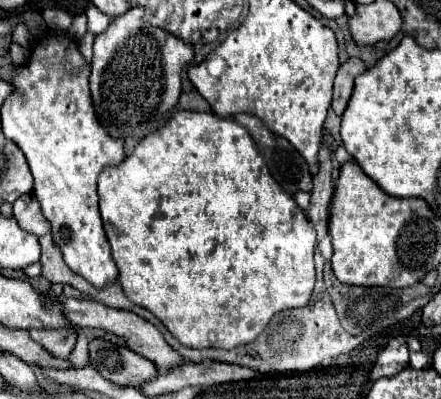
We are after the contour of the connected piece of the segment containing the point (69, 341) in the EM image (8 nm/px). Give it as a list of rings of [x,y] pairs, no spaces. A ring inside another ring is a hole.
[[[31,329],[29,333],[33,341],[43,345],[49,353],[53,353],[53,357],[67,359],[77,341],[77,333],[73,329]]]

